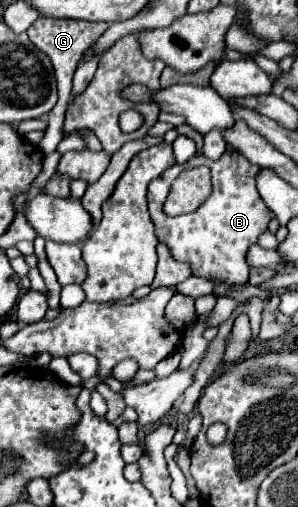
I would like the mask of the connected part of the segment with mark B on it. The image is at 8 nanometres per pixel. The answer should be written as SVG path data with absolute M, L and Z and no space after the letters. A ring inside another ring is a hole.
M225 153L219 161L211 161L207 157L193 157L185 165L169 167L161 177L157 177L149 185L147 201L157 237L161 243L169 245L175 259L187 261L191 265L193 275L207 277L211 281L221 279L227 285L247 281L249 277L249 265L245 261L247 249L251 243L257 243L257 237L267 229L267 223L273 217L273 213L269 213L269 209L265 207L255 189L257 171L259 169L253 167L239 153ZM199 165L207 165L211 169L211 181L213 181L211 197L195 213L177 215L177 217L165 215L163 203L169 195L175 177L185 167L199 167Z

